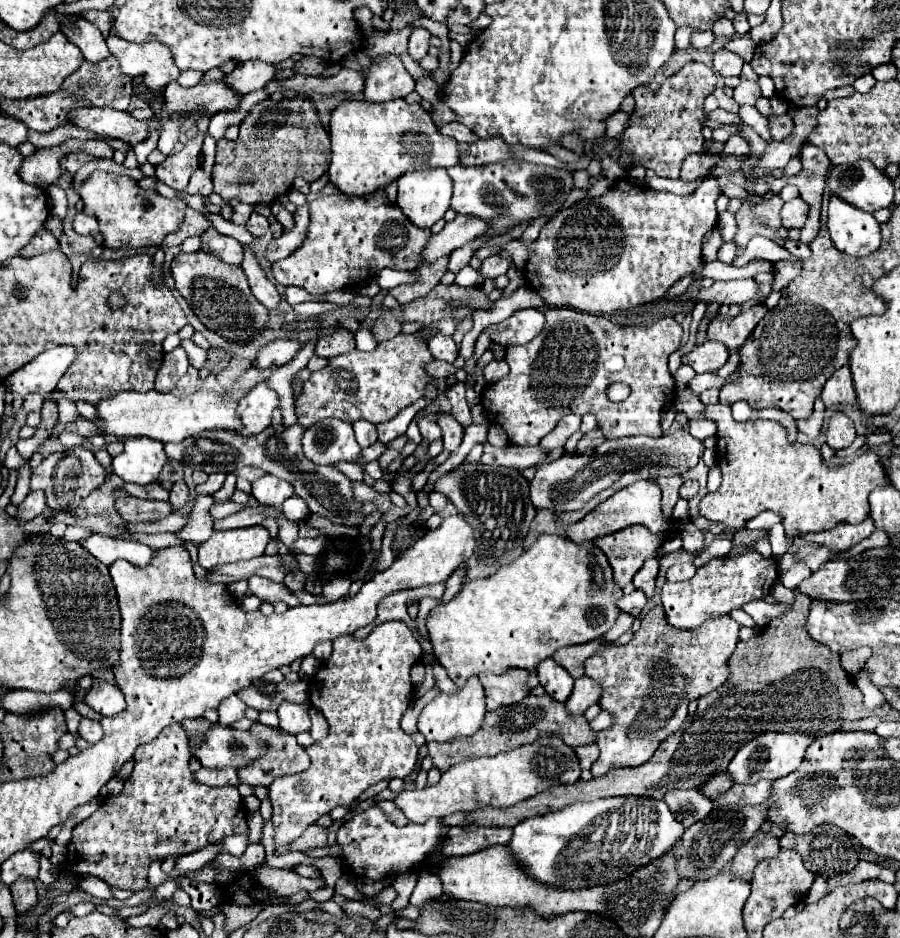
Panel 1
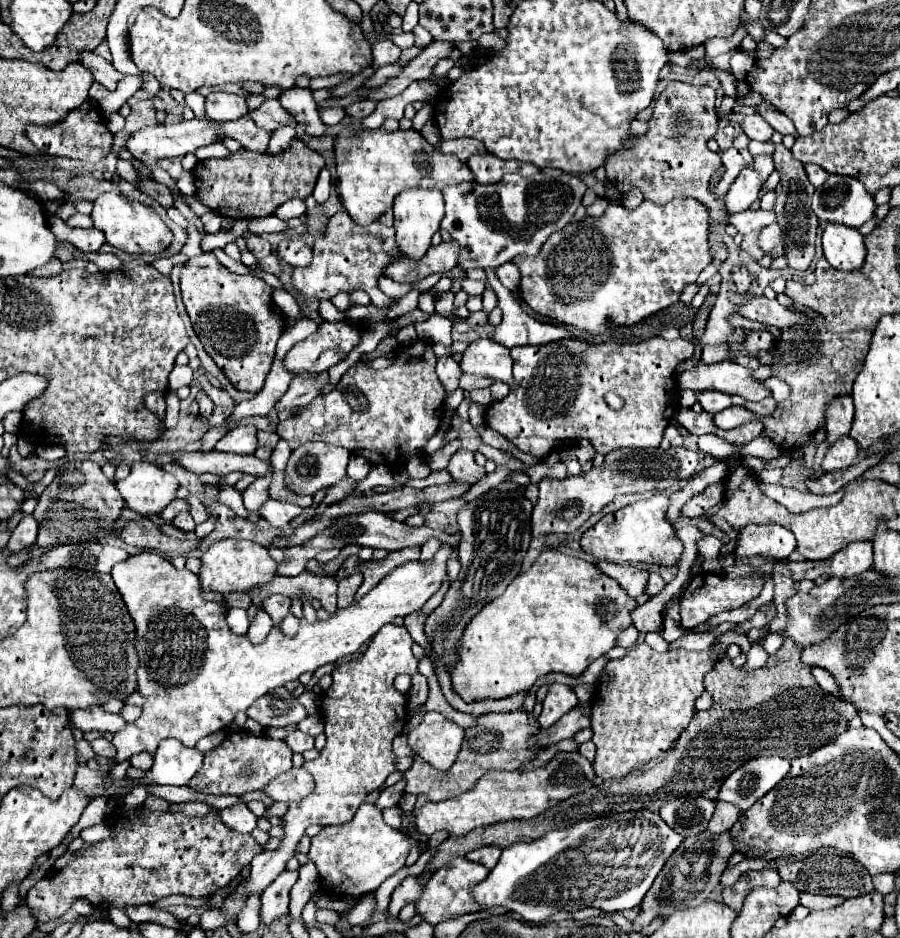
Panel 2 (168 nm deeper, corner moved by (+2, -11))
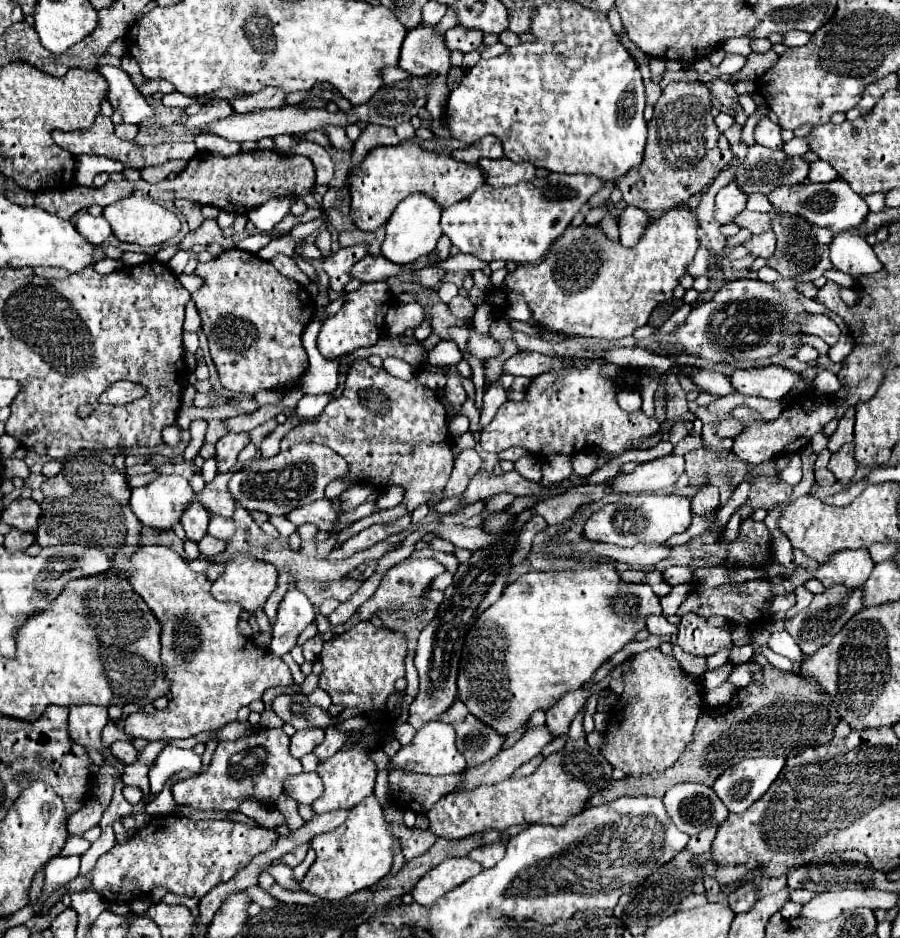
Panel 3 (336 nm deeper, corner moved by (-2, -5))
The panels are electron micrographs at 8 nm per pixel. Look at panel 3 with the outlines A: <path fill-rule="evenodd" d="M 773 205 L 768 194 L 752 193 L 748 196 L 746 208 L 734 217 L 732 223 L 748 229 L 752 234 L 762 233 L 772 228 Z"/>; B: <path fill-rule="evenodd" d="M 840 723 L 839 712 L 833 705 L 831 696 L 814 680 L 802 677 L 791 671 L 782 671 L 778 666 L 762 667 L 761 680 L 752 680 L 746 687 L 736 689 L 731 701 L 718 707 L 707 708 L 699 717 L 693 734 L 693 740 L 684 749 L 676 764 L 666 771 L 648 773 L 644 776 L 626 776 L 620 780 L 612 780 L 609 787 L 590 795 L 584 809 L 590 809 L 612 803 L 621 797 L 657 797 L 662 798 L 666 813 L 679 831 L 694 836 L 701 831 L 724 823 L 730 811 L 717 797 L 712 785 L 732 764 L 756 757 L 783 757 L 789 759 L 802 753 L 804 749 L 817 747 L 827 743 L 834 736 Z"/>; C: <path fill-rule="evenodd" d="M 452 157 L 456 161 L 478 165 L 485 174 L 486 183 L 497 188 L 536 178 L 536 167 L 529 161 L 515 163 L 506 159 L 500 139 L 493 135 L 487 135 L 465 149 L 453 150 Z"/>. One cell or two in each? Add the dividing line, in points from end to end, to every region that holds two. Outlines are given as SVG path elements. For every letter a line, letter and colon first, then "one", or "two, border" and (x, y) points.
A: two, border (746, 209), (759, 212), (771, 213)
B: two, border (711, 787), (699, 782), (679, 782), (671, 786), (664, 793), (663, 797)
C: two, border (504, 156), (499, 158), (483, 156), (477, 164)

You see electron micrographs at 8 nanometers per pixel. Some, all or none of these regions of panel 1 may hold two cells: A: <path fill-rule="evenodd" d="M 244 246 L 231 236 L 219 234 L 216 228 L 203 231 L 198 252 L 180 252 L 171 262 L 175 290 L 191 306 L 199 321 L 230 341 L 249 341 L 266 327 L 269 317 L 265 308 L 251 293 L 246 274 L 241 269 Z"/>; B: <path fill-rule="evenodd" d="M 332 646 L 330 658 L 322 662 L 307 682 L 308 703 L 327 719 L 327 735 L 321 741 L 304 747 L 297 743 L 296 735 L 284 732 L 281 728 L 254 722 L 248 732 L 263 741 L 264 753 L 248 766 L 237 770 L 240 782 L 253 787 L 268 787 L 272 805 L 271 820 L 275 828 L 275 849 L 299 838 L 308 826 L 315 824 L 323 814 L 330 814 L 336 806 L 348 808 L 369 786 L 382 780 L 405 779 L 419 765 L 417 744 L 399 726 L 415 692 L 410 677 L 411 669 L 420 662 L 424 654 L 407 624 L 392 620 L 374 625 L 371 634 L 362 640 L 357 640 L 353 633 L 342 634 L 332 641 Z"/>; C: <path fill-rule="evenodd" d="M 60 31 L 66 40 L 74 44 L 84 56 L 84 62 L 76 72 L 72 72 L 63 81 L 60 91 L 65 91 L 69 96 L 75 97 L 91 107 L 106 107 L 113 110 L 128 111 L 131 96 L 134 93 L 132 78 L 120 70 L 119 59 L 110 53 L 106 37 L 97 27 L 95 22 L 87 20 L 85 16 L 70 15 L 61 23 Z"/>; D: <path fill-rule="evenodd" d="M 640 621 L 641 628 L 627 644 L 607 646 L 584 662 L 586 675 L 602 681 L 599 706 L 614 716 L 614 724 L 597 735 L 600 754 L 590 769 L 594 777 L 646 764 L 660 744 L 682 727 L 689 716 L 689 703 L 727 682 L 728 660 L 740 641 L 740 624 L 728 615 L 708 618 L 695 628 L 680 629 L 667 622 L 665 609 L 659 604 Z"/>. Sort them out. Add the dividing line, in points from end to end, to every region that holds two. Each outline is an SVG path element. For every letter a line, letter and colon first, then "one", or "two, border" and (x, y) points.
A: two, border (200, 249), (215, 255), (223, 262), (239, 265)
B: two, border (305, 747), (309, 764), (302, 771), (277, 776), (267, 786)
C: two, border (110, 53), (101, 61), (84, 60)
D: one

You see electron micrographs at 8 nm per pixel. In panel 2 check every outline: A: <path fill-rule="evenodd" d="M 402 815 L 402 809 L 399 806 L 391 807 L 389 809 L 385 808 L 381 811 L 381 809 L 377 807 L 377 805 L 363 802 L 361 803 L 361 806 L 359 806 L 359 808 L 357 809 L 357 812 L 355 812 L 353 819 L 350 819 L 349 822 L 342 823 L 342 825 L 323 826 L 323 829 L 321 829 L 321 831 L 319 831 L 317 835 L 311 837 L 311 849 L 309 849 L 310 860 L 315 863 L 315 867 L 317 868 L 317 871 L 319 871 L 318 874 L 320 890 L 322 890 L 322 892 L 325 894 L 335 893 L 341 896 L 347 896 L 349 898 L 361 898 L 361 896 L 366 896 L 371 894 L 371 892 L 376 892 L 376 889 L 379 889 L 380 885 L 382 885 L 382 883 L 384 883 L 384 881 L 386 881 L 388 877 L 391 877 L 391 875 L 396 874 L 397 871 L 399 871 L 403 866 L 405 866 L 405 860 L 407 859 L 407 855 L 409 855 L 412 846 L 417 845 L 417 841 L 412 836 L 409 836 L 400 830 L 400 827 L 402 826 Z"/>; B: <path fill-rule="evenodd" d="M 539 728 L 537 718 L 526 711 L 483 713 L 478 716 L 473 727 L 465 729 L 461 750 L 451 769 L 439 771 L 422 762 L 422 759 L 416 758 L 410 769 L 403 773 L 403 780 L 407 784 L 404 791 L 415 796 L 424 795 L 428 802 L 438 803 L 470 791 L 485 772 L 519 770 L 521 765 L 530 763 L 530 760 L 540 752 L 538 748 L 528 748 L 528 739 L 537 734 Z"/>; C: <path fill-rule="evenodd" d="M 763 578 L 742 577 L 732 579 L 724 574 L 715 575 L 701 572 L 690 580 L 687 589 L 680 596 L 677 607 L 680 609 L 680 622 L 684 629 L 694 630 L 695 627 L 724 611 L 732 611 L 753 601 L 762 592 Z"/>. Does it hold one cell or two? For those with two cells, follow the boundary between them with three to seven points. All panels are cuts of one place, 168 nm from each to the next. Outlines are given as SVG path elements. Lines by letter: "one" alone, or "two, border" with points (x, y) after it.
A: two, border (382, 811), (382, 818), (389, 825), (399, 830)
B: one
C: one

